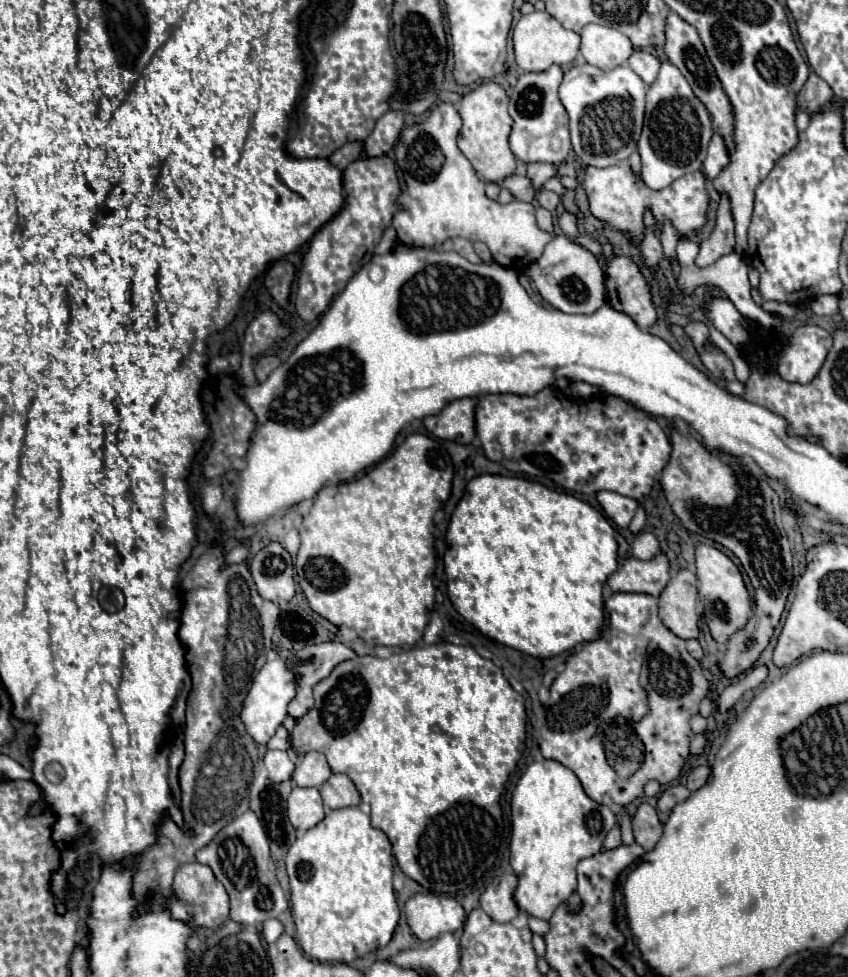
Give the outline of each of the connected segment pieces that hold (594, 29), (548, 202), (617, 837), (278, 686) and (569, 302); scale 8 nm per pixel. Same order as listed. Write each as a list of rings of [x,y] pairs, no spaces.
[[[585,25],[581,31],[581,55],[587,63],[611,71],[627,63],[633,53],[629,37],[623,33],[603,27],[603,25]]]
[[[541,189],[541,191],[537,191],[537,201],[539,201],[541,207],[545,207],[545,209],[549,209],[549,211],[555,211],[557,205],[561,203],[561,197],[559,197],[557,193],[553,193],[553,191]]]
[[[615,825],[615,827],[607,833],[603,847],[605,847],[605,849],[615,849],[615,847],[619,847],[619,845],[621,845],[621,831],[619,831],[619,825]]]
[[[273,659],[263,665],[263,669],[255,675],[255,681],[251,683],[251,689],[243,701],[243,713],[241,719],[247,727],[247,733],[257,743],[269,743],[269,739],[275,735],[275,731],[285,723],[287,707],[295,699],[299,687],[299,675],[289,669],[289,665],[283,659]]]
[[[555,235],[547,243],[543,255],[535,263],[531,263],[525,273],[533,279],[541,297],[563,313],[591,315],[605,303],[603,267],[599,265],[597,257],[591,251],[571,241],[567,235]]]

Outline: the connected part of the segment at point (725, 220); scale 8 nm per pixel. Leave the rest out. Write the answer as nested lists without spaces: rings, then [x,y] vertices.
[[[721,191],[719,197],[721,199],[719,199],[719,207],[717,207],[715,229],[713,229],[711,237],[701,243],[699,255],[695,259],[697,267],[711,265],[721,255],[731,253],[733,245],[735,245],[735,219],[731,215],[731,199],[729,199],[729,195],[725,191]]]

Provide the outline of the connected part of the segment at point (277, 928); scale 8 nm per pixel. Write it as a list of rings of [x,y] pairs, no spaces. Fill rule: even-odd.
[[[275,919],[275,921],[267,921],[267,925],[263,927],[263,937],[267,943],[275,943],[283,933],[283,925]]]

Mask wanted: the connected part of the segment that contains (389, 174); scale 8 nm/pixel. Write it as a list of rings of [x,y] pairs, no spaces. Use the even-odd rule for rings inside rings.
[[[387,155],[365,157],[349,163],[343,171],[343,189],[343,209],[313,235],[313,239],[309,241],[309,251],[303,257],[295,309],[305,323],[317,321],[317,317],[329,307],[331,299],[345,289],[347,281],[365,263],[371,261],[371,255],[379,245],[385,227],[389,227],[395,213],[401,211],[401,185],[397,177],[397,167],[395,161]]]

